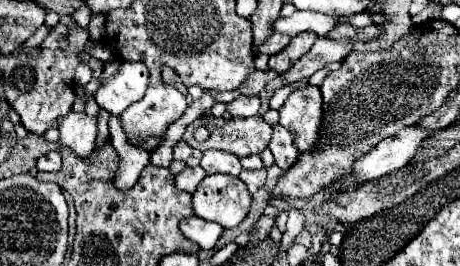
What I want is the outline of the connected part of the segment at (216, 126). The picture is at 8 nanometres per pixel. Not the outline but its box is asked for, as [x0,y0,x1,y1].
[196,116,272,158]

